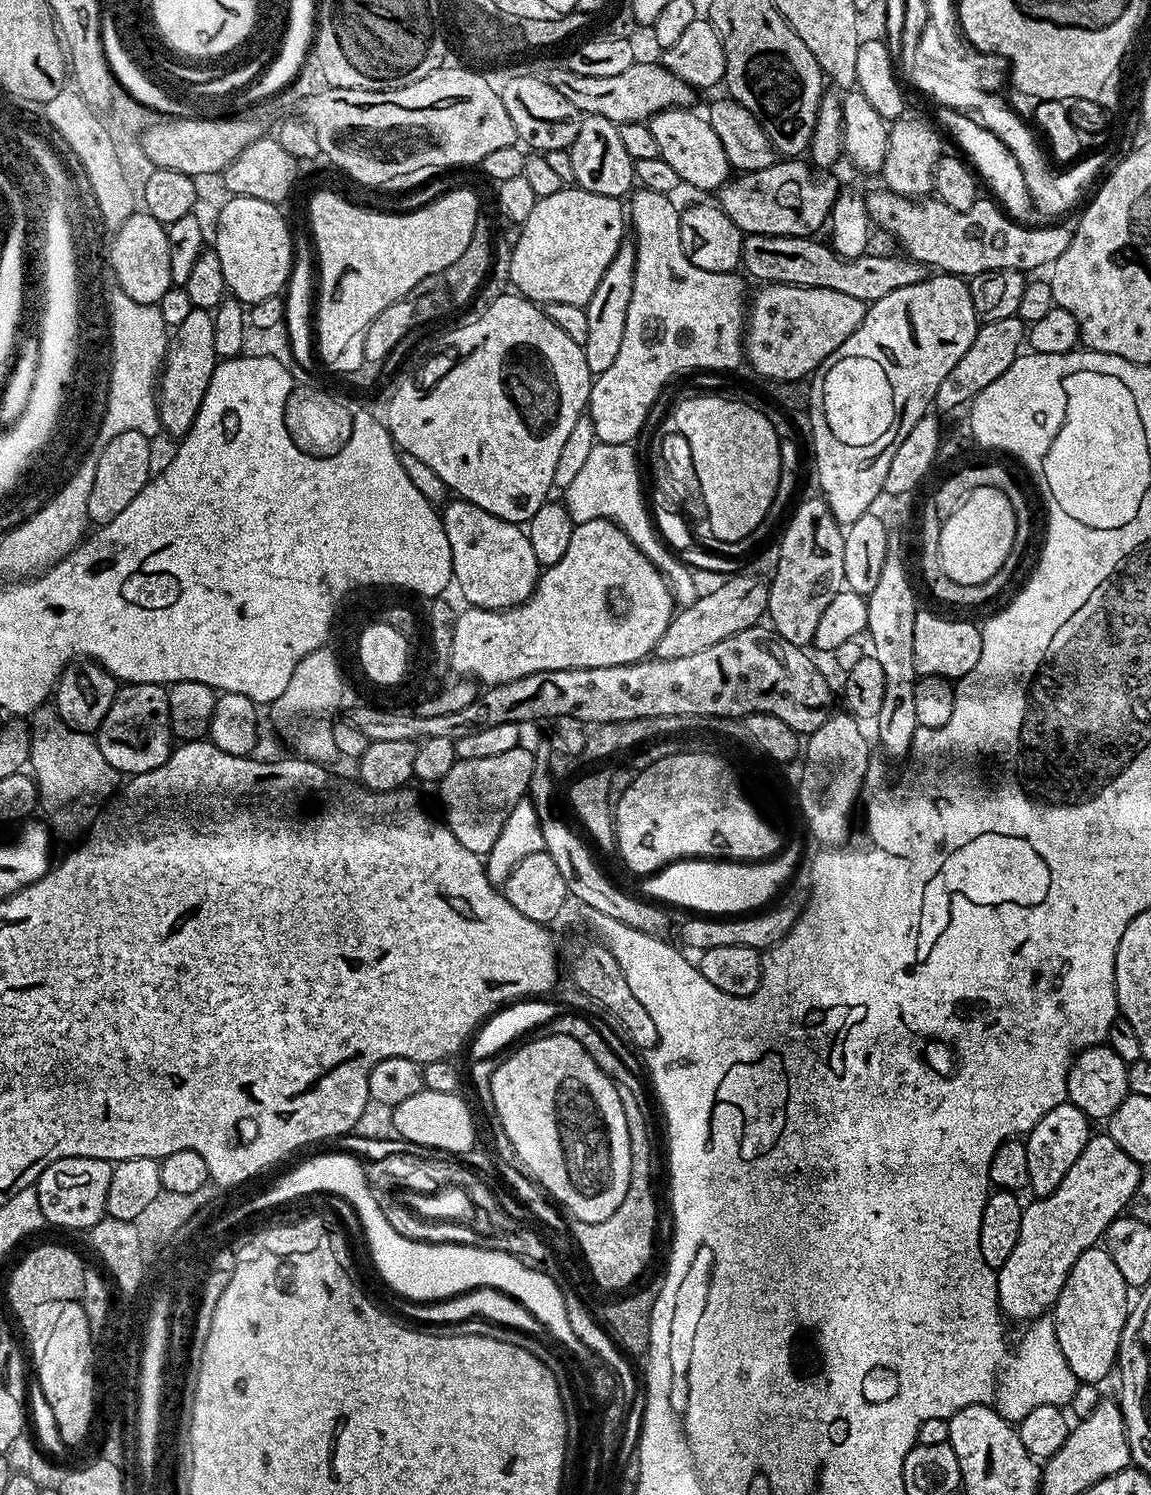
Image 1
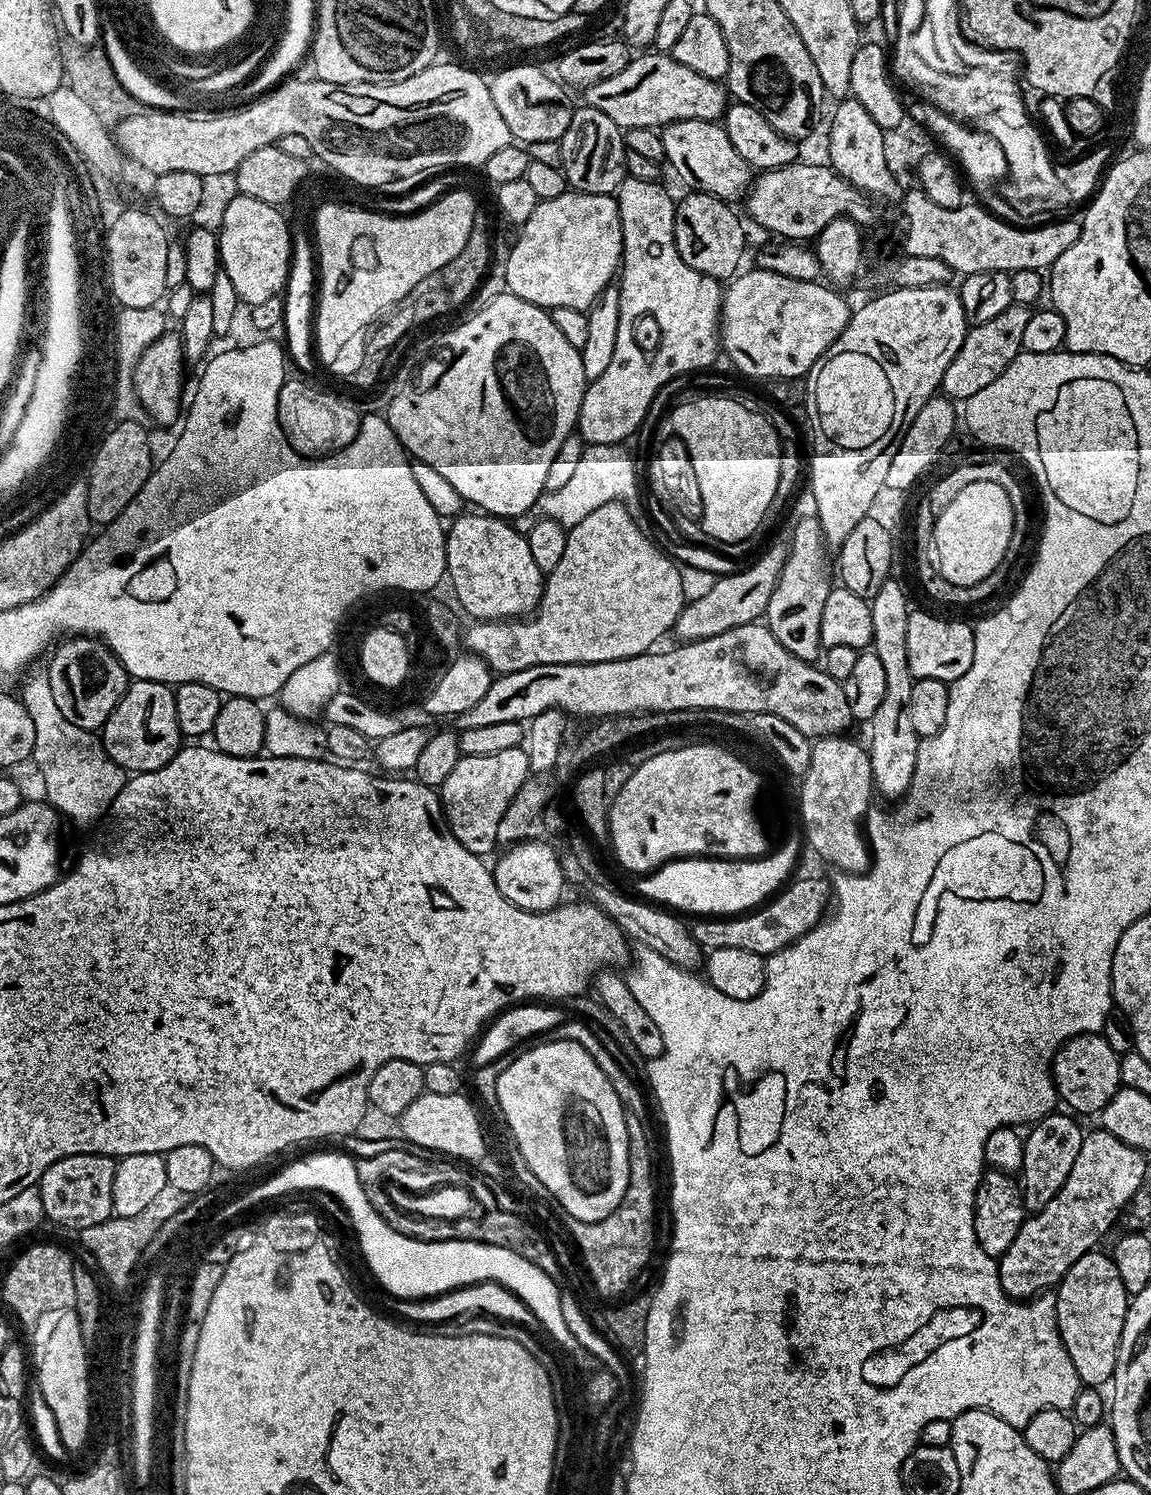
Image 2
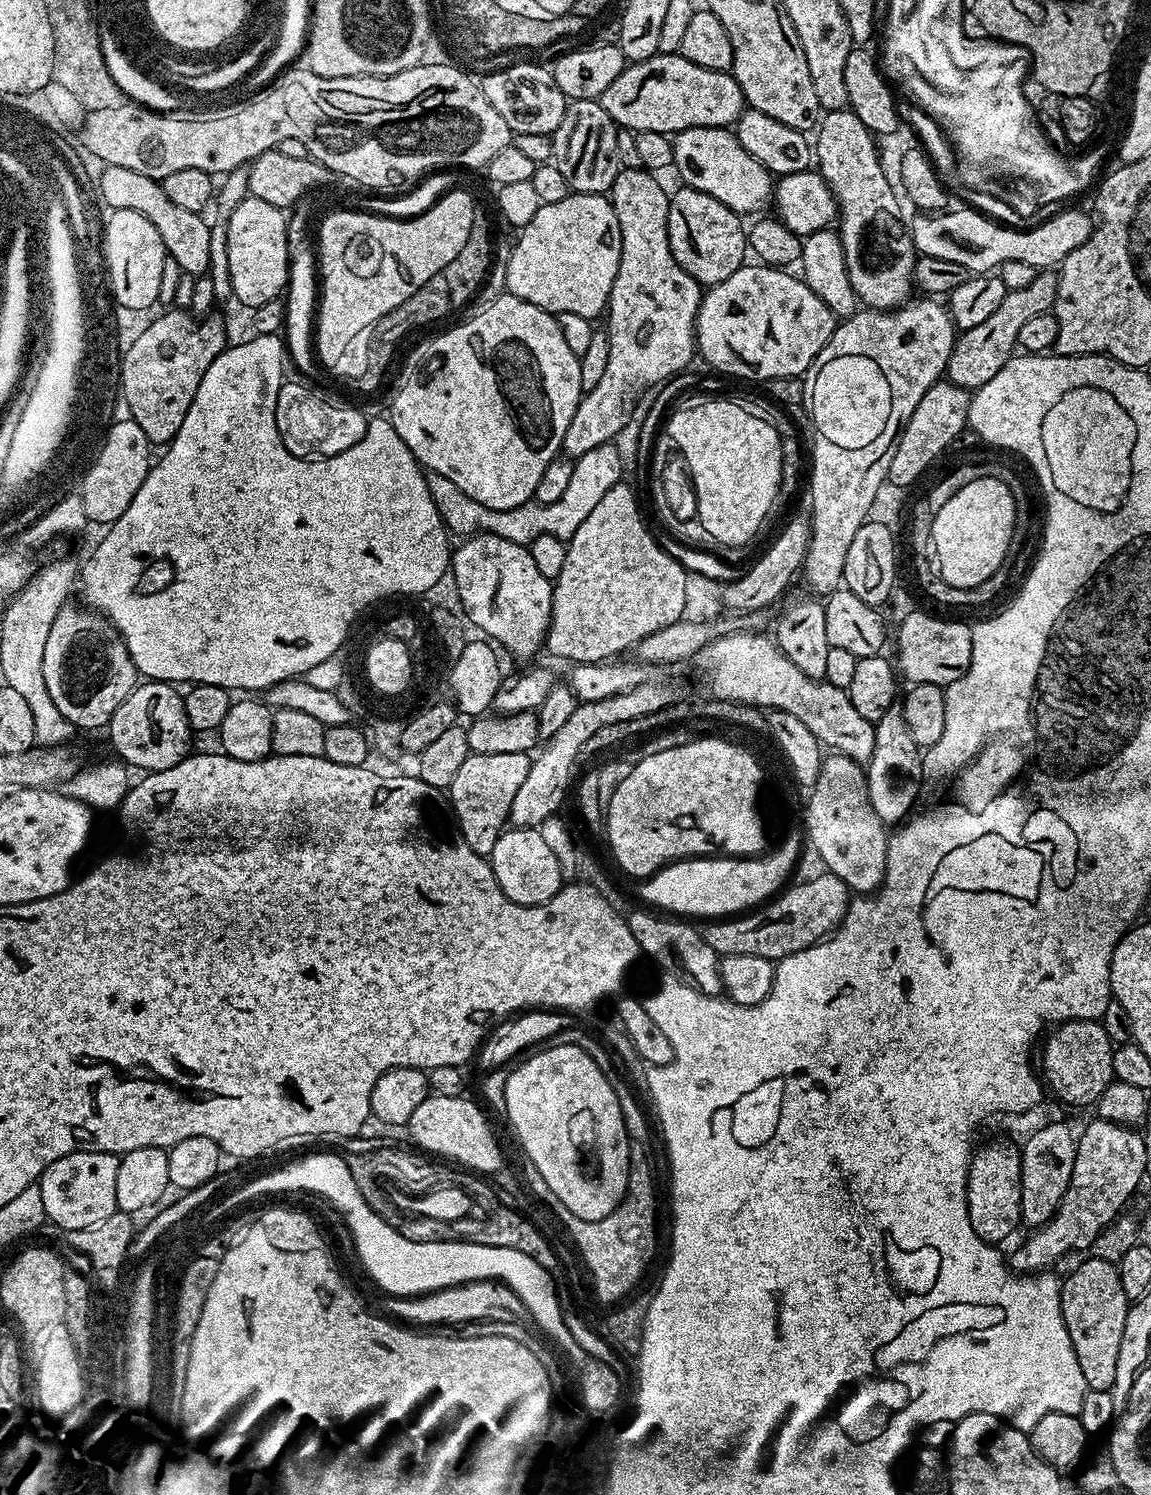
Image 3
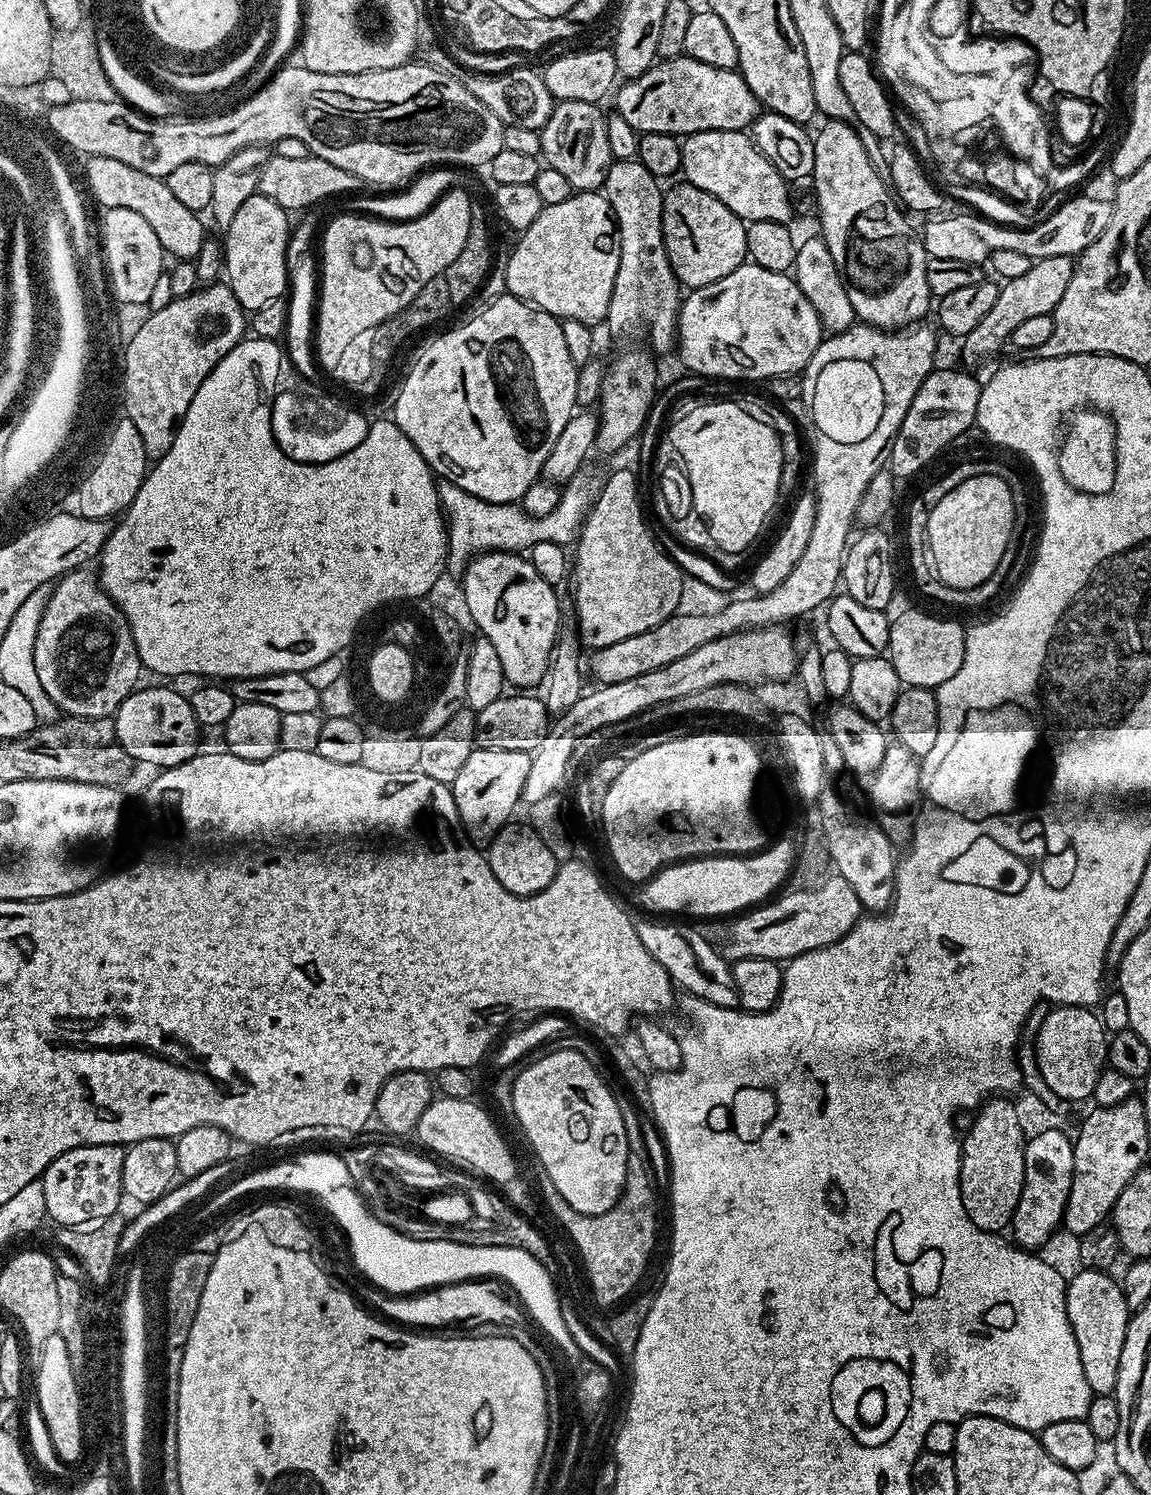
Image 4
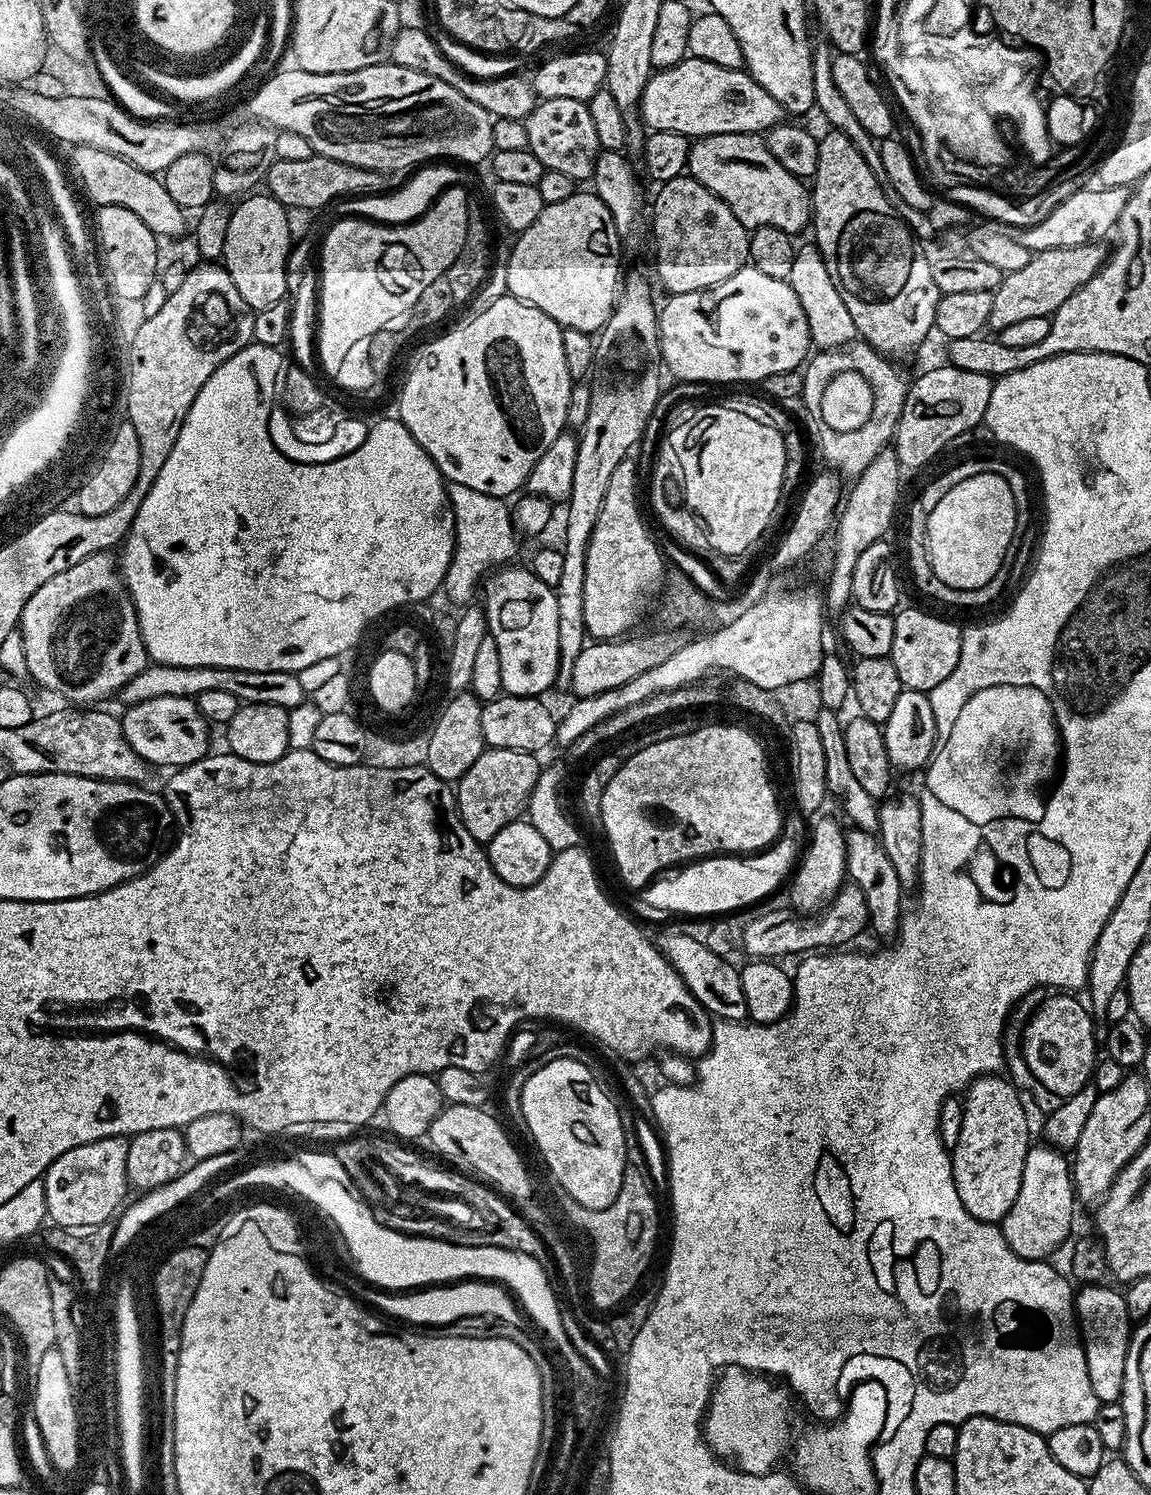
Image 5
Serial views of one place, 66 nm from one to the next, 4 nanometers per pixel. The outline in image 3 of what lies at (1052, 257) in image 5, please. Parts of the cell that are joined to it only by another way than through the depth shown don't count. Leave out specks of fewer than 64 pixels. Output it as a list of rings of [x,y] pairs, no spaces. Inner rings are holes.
[[[1052,270],[1037,271],[1036,277],[1028,286],[1022,289],[1014,289],[1006,293],[1002,298],[1002,303],[982,326],[974,326],[974,330],[960,332],[956,337],[956,344],[952,348],[952,353],[948,359],[946,369],[947,379],[959,388],[975,390],[986,386],[1002,366],[1012,359],[1018,348],[1018,334],[1022,331],[1029,318],[1034,318],[1034,314],[1053,311],[1058,300],[1058,276]]]

